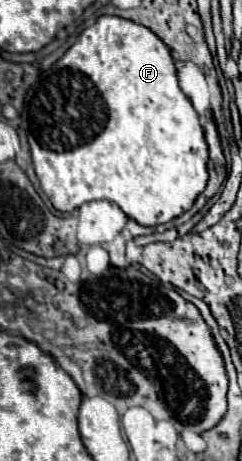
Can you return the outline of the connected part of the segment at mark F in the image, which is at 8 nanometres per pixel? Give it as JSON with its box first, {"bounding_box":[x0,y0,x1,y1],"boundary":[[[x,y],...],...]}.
{"bounding_box":[21,16,207,226],"boundary":[[[101,16],[101,18],[97,18],[97,22],[93,26],[83,30],[79,34],[77,42],[65,52],[65,56],[53,64],[53,68],[47,72],[45,78],[39,80],[39,90],[27,92],[25,110],[23,110],[21,118],[23,118],[23,128],[29,136],[33,168],[39,178],[41,190],[47,194],[47,198],[59,212],[71,212],[91,200],[109,200],[109,202],[115,202],[129,218],[133,218],[135,222],[141,222],[141,226],[157,226],[157,224],[165,224],[165,222],[181,216],[183,212],[187,212],[193,206],[193,202],[197,200],[197,196],[205,190],[207,142],[203,136],[203,128],[199,124],[199,116],[197,116],[191,100],[179,88],[177,68],[175,68],[175,62],[173,62],[171,52],[165,46],[165,42],[159,36],[155,36],[149,28],[145,28],[133,20],[125,20],[119,16]]]}

